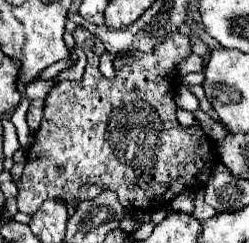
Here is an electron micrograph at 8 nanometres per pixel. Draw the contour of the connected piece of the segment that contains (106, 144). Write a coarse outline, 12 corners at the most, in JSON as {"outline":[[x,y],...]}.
{"outline":[[190,39],[60,81],[18,181],[18,211],[70,203],[84,183],[152,213],[216,165],[178,125]]}

